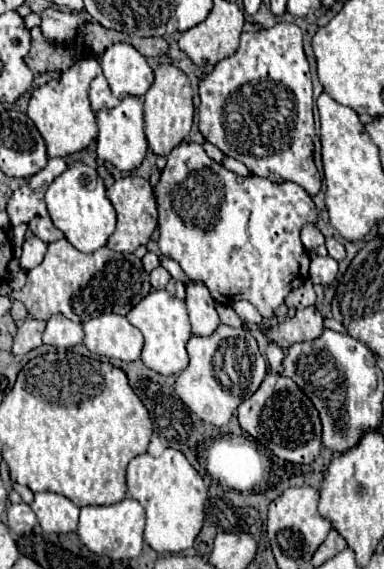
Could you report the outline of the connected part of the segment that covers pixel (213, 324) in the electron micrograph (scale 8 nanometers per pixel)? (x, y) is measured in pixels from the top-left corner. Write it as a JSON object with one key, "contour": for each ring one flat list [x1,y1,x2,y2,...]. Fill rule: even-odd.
{"contour":[[190,283,186,287,186,305,188,317,192,323,192,335,196,337,210,337,222,323,214,309,214,299,210,297,208,289,200,283]]}

